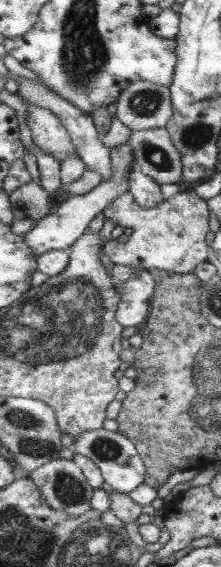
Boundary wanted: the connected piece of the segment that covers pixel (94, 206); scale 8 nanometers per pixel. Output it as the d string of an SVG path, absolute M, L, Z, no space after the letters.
M126 142L111 148L111 160L111 178L104 180L95 190L87 194L73 195L67 198L67 200L59 201L55 210L49 216L43 217L43 220L40 220L32 231L24 235L28 245L35 252L37 261L38 257L43 256L46 252L72 248L90 228L90 224L98 214L103 213L107 206L115 202L120 196L130 192L130 178L132 172L137 167L133 147L129 142Z

